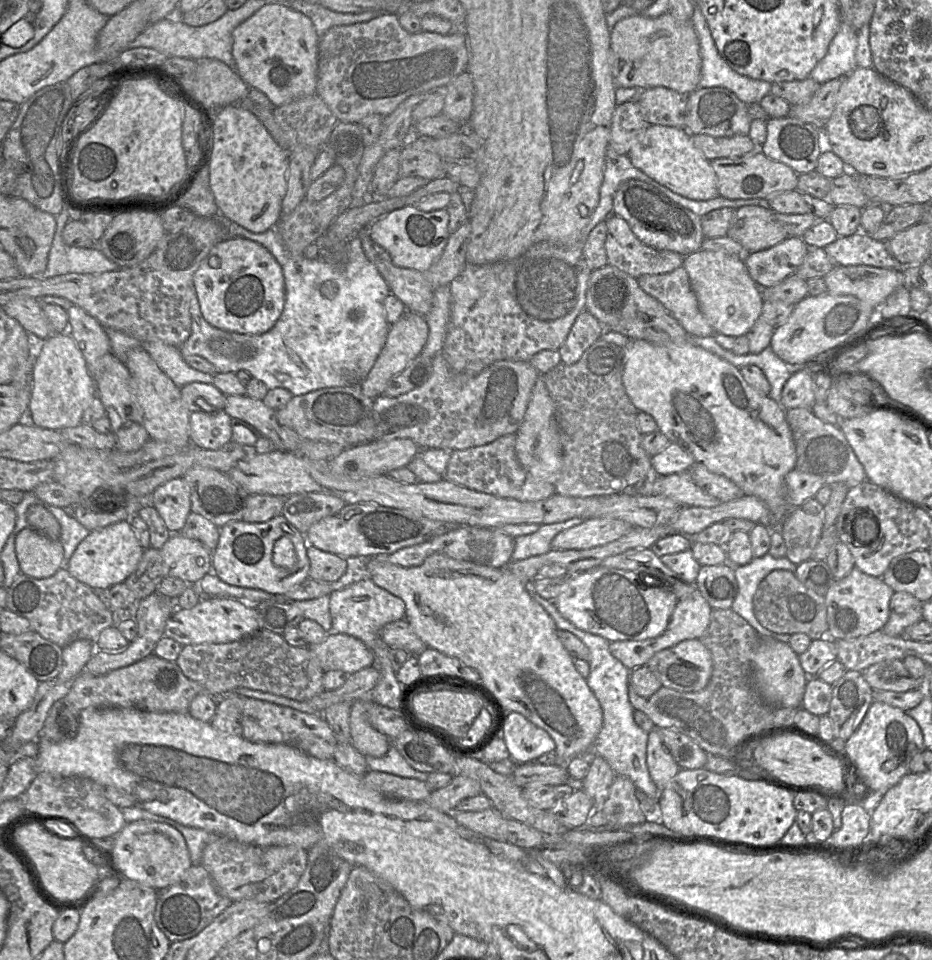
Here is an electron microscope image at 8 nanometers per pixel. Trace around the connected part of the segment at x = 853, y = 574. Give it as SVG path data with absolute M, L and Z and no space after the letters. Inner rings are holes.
M854 567L851 572L839 581L835 581L824 596L827 608L827 636L832 640L855 639L882 630L890 614L890 600L895 592L882 578L868 575Z

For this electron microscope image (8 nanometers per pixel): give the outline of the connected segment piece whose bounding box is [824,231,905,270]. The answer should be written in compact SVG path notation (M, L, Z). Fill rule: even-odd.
M859 231L851 236L839 237L824 250L837 265L866 265L885 269L905 269L888 251L886 243Z

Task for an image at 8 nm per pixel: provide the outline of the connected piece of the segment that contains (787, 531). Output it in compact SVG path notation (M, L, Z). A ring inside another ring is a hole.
M793 508L778 527L787 546L786 557L798 565L810 560L824 528L822 514L809 514Z

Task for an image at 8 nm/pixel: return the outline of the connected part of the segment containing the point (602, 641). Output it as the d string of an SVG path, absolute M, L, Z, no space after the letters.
M529 584L527 588L532 598L551 616L557 628L574 634L590 651L588 660L590 673L586 681L601 705L603 724L595 741L585 753L591 753L591 756L599 755L603 757L613 769L615 776L628 777L634 783L636 789L641 790L652 799L658 799L660 790L653 782L647 767L647 740L649 732L645 732L635 723L633 718L634 708L629 702L630 670L611 654L609 650L610 642L607 639L576 627L561 615L554 601L549 601L540 596Z

